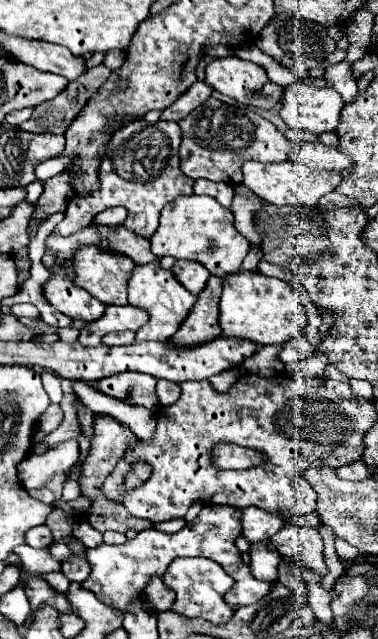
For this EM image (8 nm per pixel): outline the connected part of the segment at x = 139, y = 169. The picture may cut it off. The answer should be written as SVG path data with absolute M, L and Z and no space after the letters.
M143 118L133 120L119 128L107 144L107 158L99 166L101 192L89 194L85 198L73 198L65 210L65 218L55 226L53 234L71 236L91 224L91 218L109 206L125 206L129 216L125 226L139 236L151 238L159 224L159 212L165 204L173 202L181 194L193 194L193 180L183 176L179 170L179 146L181 130L177 122L159 120L155 124Z

